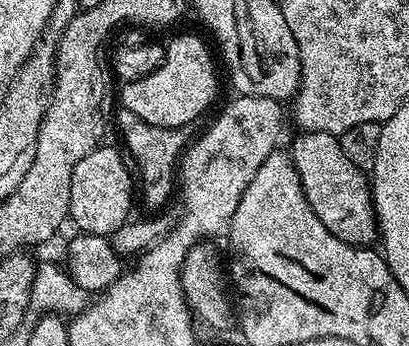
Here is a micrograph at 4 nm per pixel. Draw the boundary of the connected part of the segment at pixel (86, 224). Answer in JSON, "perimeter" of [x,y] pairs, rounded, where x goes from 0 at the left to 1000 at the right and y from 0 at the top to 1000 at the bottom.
{"perimeter":[[[247,422],[210,445],[210,457],[200,457],[191,480],[181,480],[181,514],[171,514],[166,618],[174,645],[186,645],[198,673],[218,671],[232,682],[269,685],[274,671],[318,636],[313,610],[323,601],[328,509],[306,454],[296,451],[279,431]]]}

